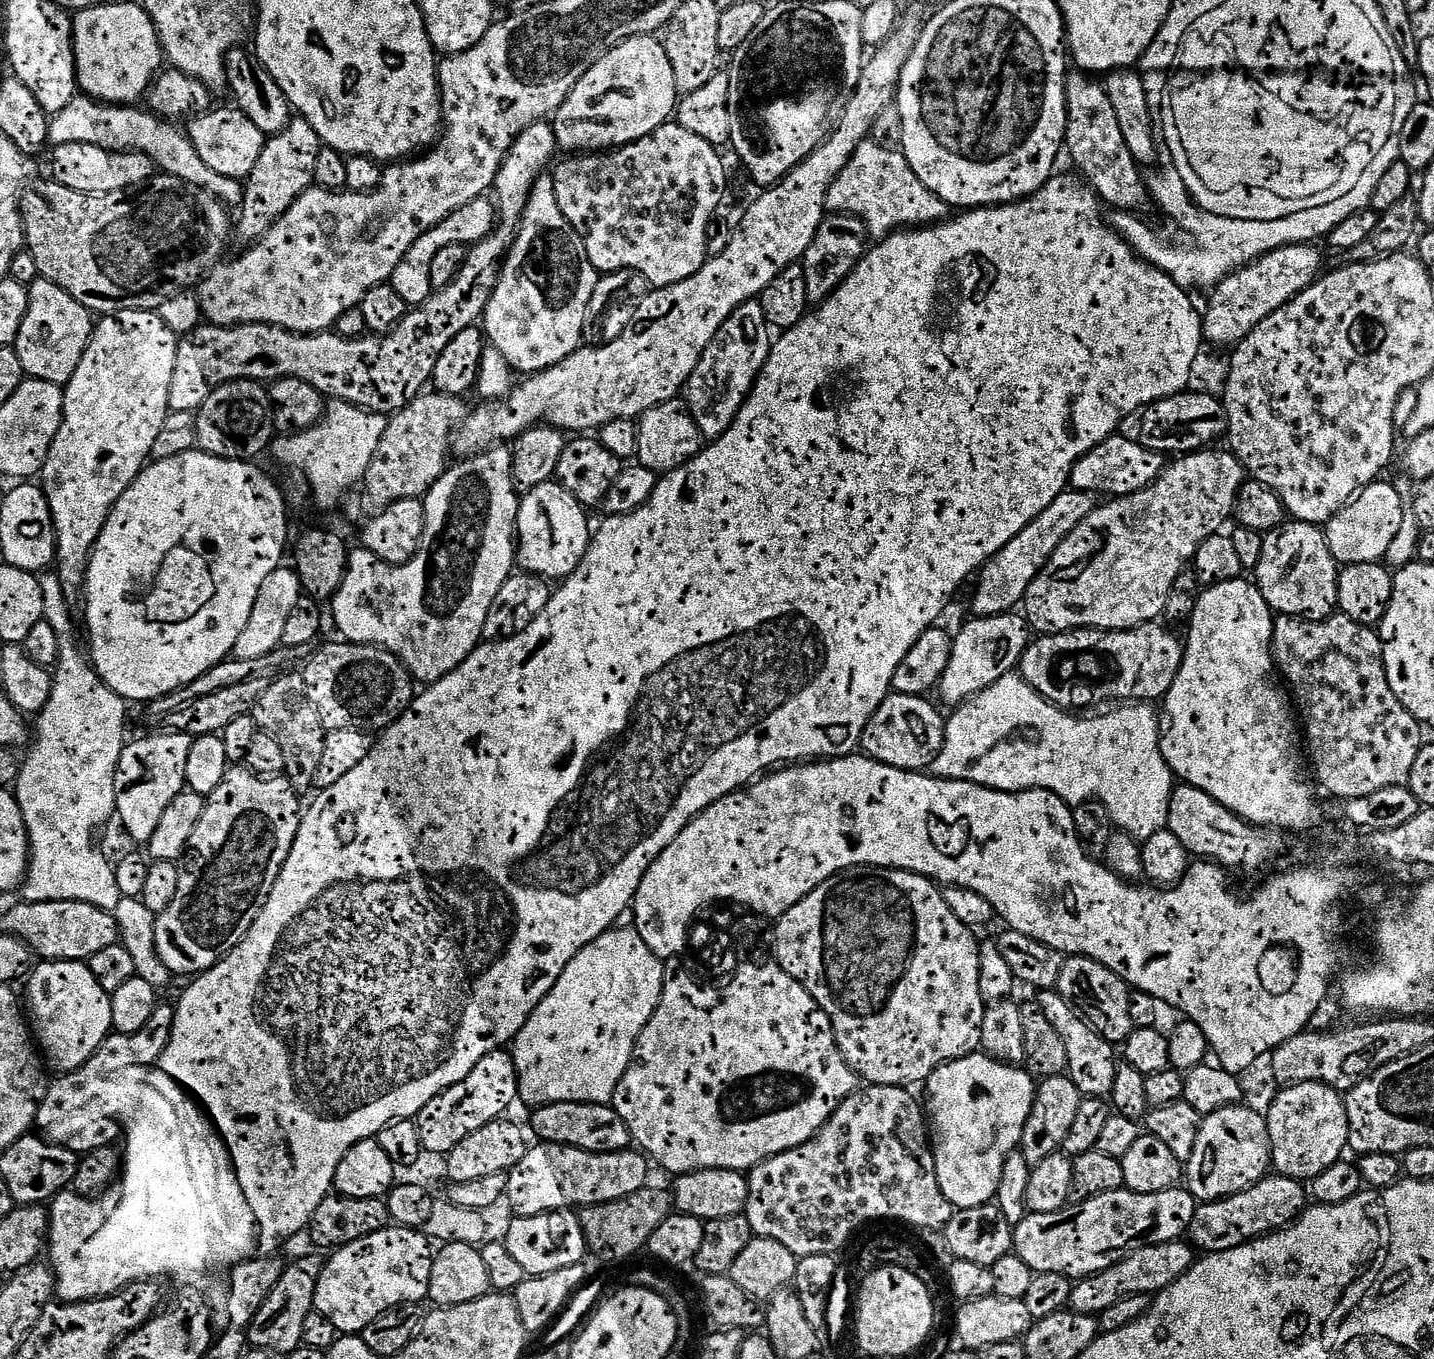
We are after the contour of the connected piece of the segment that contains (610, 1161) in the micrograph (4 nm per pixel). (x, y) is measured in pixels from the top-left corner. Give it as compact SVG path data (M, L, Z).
M536 1142L529 1147L528 1153L518 1162L518 1166L508 1173L508 1191L506 1204L513 1208L516 1216L537 1216L543 1212L562 1212L588 1208L592 1204L614 1202L626 1198L649 1183L647 1155L636 1150L627 1152L587 1152L561 1144Z

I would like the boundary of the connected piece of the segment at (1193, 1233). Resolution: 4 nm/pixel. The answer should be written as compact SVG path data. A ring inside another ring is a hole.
M1269 1174L1238 1194L1201 1203L1188 1227L1187 1239L1193 1249L1200 1251L1201 1248L1204 1254L1234 1250L1249 1244L1251 1240L1267 1236L1269 1232L1279 1232L1299 1220L1306 1208L1304 1196L1306 1200L1306 1188L1301 1181L1292 1180L1289 1176Z

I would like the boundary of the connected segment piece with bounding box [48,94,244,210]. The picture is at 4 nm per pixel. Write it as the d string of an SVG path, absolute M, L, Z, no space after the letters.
M77 94L70 106L51 117L48 138L53 145L89 144L102 146L102 150L111 152L143 152L163 175L204 188L231 209L239 209L244 203L244 184L241 181L210 170L206 162L202 162L194 142L183 127L157 116L144 106L108 104L91 96Z

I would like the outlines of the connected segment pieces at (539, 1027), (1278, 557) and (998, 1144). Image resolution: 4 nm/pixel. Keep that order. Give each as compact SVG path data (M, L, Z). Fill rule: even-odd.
M613 926L609 928L597 940L590 942L582 949L580 955L570 962L570 966L566 966L566 970L562 974L562 978L558 978L554 990L550 990L548 997L534 1009L526 1022L526 1026L522 1026L522 1030L516 1035L510 1051L512 1053L512 1061L516 1063L516 1073L520 1079L519 1099L521 1101L525 1100L526 1103L532 1104L531 1106L553 1104L554 1102L611 1104L614 1094L618 1090L618 1082L622 1082L622 1078L627 1074L628 1068L632 1065L636 1054L636 1044L640 1041L642 1030L647 1027L652 1016L655 1015L660 1006L660 999L664 993L664 981L666 979L666 971L664 972L664 968L666 968L665 961L656 956L654 950L650 950L650 946L646 946L646 942L642 942L642 938L637 934L635 927L620 927Z
M1301 520L1285 522L1278 531L1263 537L1262 548L1254 583L1273 613L1302 620L1326 620L1337 611L1341 569L1334 554L1330 554L1323 527L1303 524Z
M977 1050L971 1056L963 1056L957 1060L952 1060L949 1064L938 1066L938 1070L934 1070L934 1074L930 1074L930 1078L926 1082L928 1088L928 1104L926 1100L926 1119L930 1125L930 1139L932 1141L932 1153L934 1154L934 1166L938 1174L938 1186L942 1190L942 1194L946 1194L946 1198L951 1202L953 1209L973 1208L974 1206L982 1206L983 1204L993 1203L997 1198L996 1191L1000 1188L1000 1179L1004 1176L1004 1167L1008 1164L1008 1155L1015 1153L1020 1146L1020 1139L1024 1134L1024 1127L1030 1118L1030 1110L1032 1104L1036 1100L1037 1081L1031 1072L1023 1067L1014 1064L1003 1064L1001 1060L996 1060L993 1056L985 1054L983 1051Z

